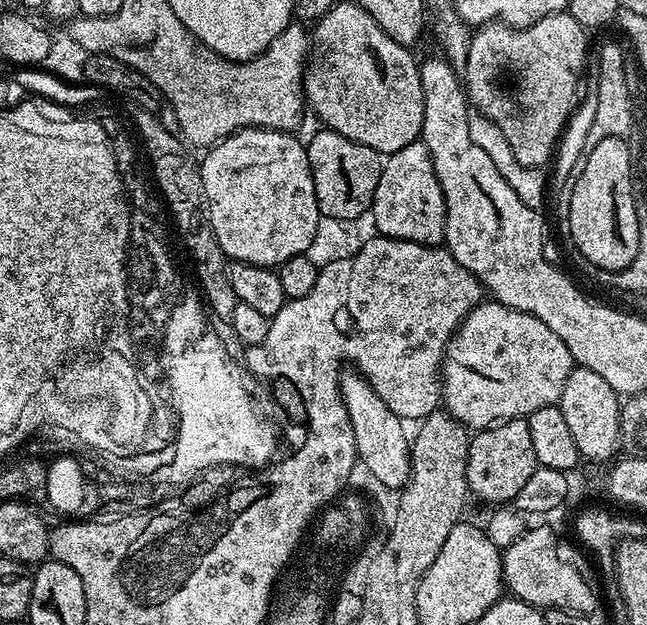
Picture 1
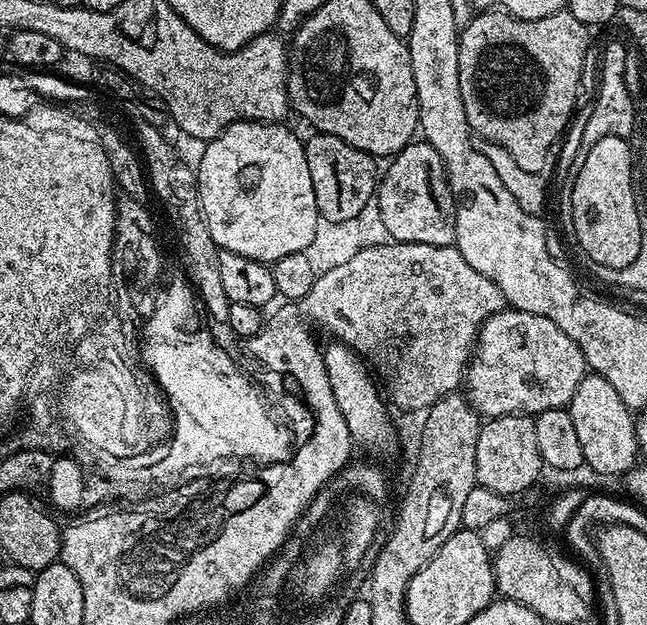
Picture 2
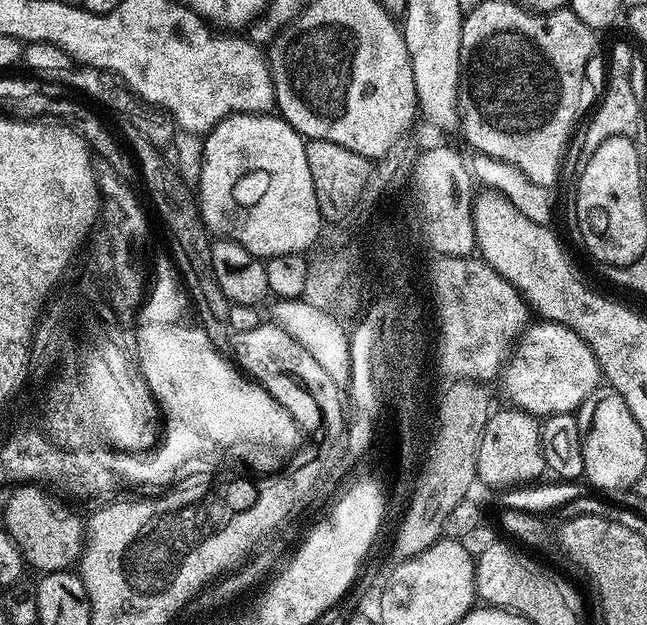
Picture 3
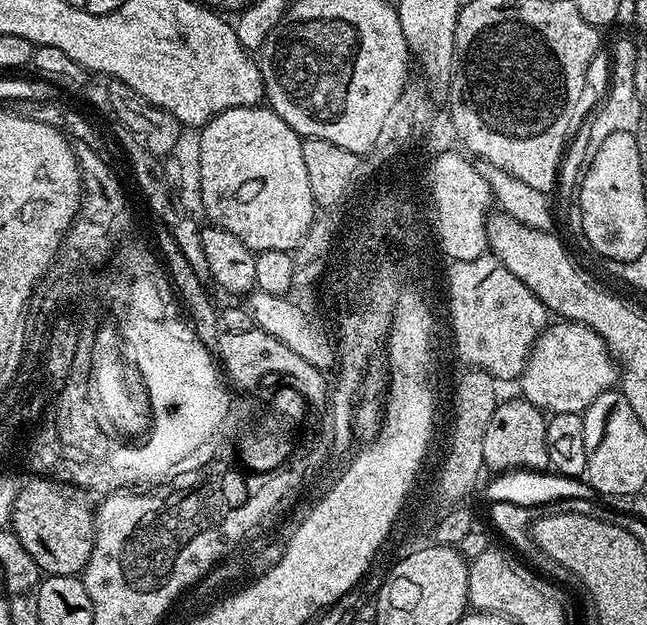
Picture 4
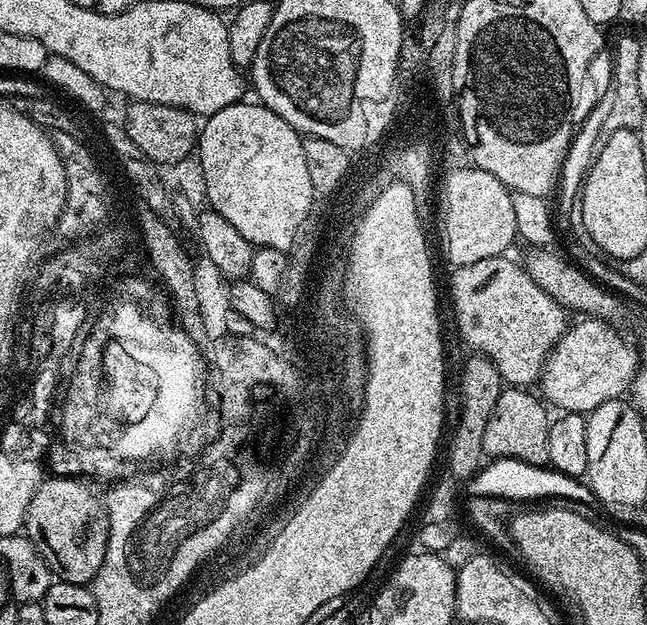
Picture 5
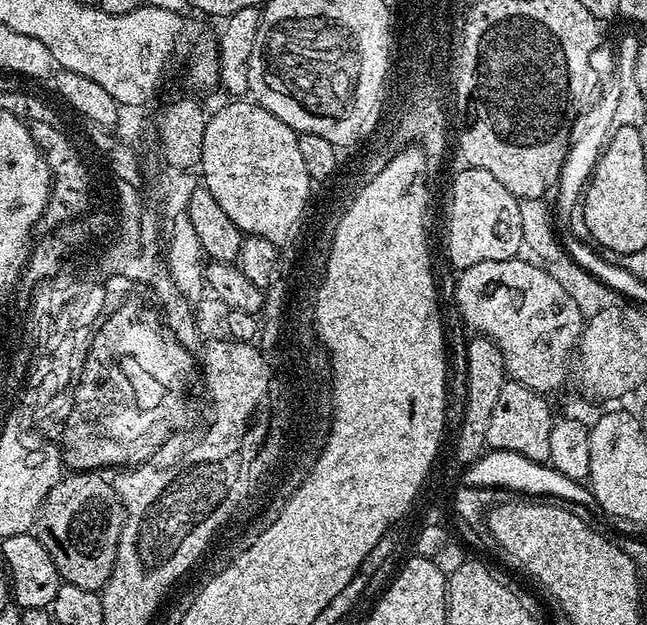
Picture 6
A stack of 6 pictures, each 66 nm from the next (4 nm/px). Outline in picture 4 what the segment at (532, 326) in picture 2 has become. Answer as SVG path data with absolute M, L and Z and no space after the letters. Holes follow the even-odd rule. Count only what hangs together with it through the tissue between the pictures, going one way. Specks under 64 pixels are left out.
M552 322L541 332L528 356L518 385L523 399L545 413L585 412L598 394L613 391L618 384L618 368L599 336L584 324Z

